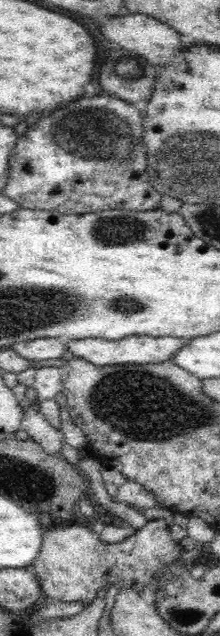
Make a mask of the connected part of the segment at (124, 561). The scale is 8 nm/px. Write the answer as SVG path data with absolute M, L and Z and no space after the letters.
M164 519L149 520L142 528L136 530L133 535L128 536L122 540L122 542L118 543L102 543L99 539L99 534L95 531L92 531L91 528L79 525L70 525L63 528L45 528L43 530L43 543L41 544L41 549L38 551L38 556L29 564L28 568L34 569L35 577L38 579L39 585L41 586L41 592L46 594L50 601L53 599L58 599L61 602L82 602L82 604L86 604L86 606L88 606L94 602L94 600L96 600L95 598L97 597L100 589L104 589L104 594L106 594L112 582L116 582L118 585L118 591L122 587L126 587L128 589L134 589L140 594L142 590L143 594L145 594L143 588L148 586L151 580L162 574L165 569L168 568L168 566L171 566L174 561L178 560L178 558L180 558L180 554L182 554L182 551L183 550L181 550L180 542L174 542L172 540L169 531L169 524L166 523Z

